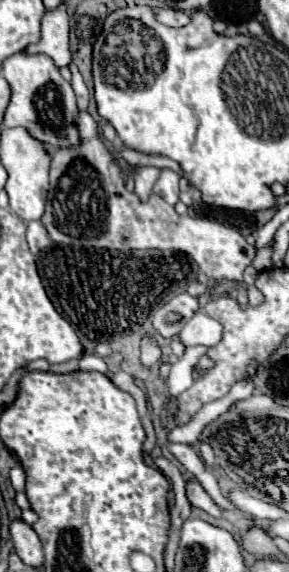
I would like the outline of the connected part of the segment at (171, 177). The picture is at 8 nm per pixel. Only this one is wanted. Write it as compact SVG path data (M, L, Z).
M162 169L160 179L156 181L154 193L160 195L166 203L176 205L176 201L178 201L178 193L180 193L180 189L178 189L178 173L172 171L172 169Z

